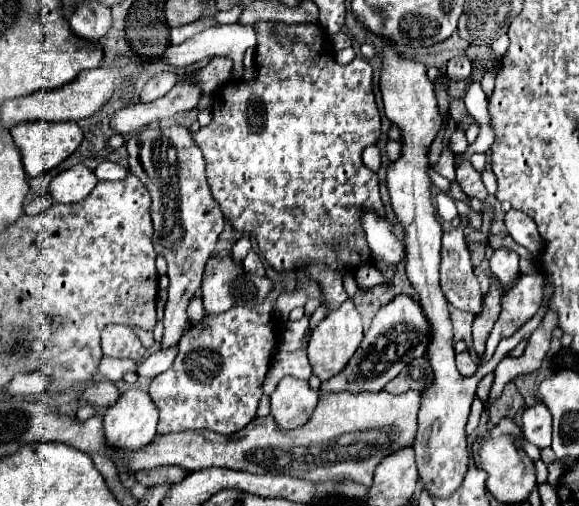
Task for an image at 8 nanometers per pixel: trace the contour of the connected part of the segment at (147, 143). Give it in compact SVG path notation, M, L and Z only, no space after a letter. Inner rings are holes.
M181 126L171 128L147 128L127 140L129 170L145 184L151 194L151 218L153 218L153 246L157 254L167 260L169 276L169 300L165 304L165 334L161 348L169 348L179 342L183 328L187 326L185 310L187 302L201 286L207 258L215 250L217 236L225 226L225 216L219 204L213 200L205 180L205 160L199 146L193 142L191 132Z

